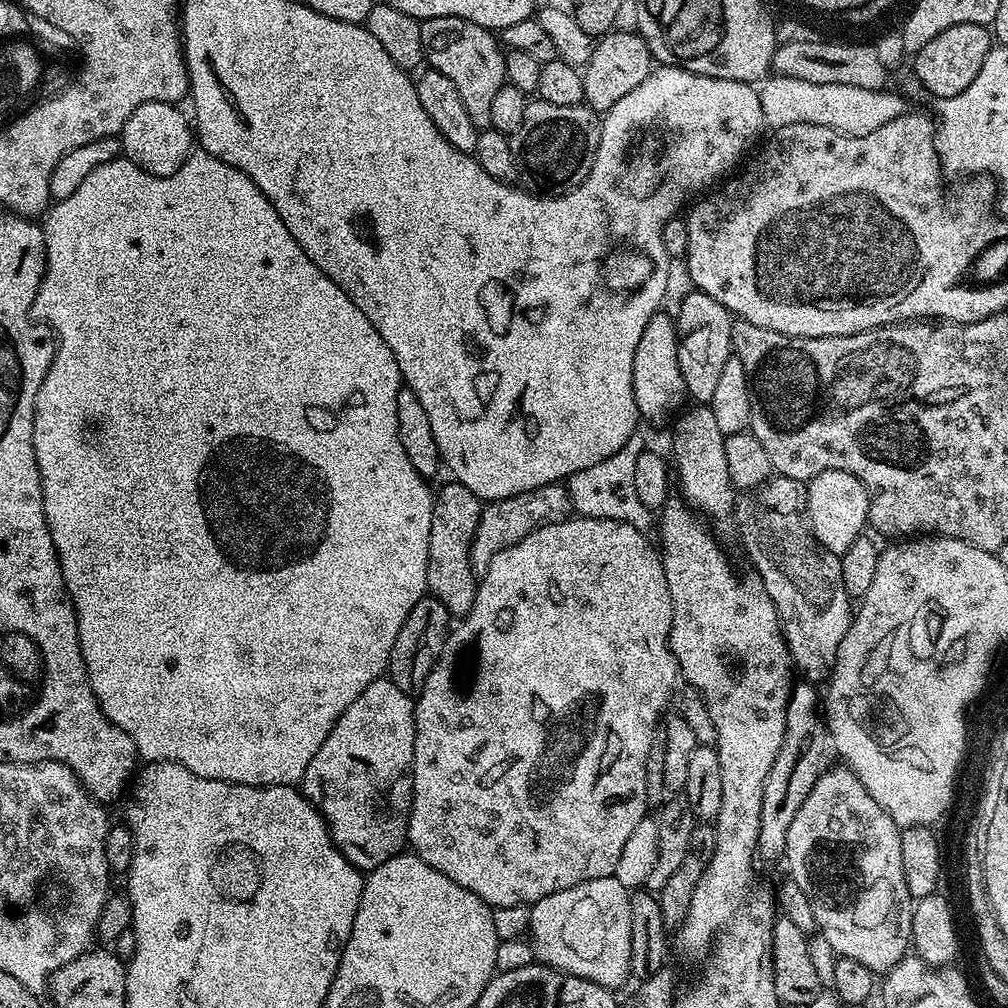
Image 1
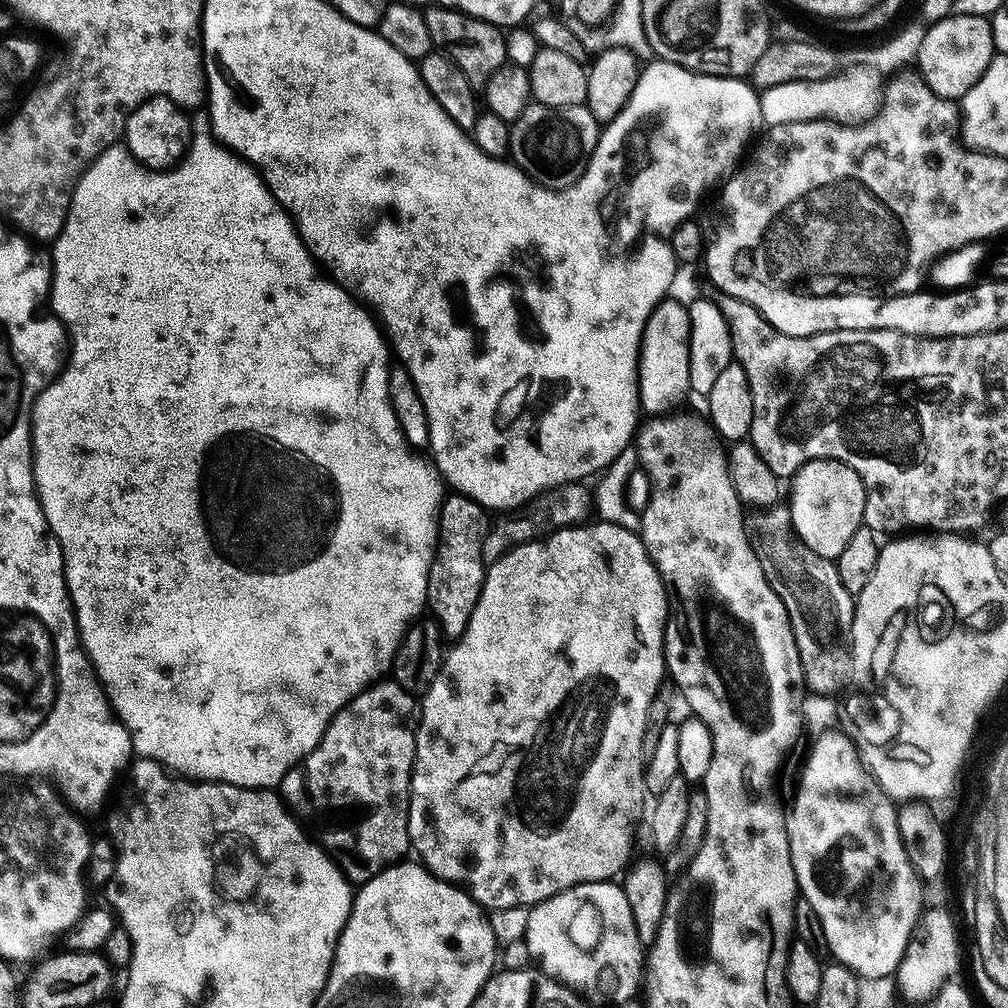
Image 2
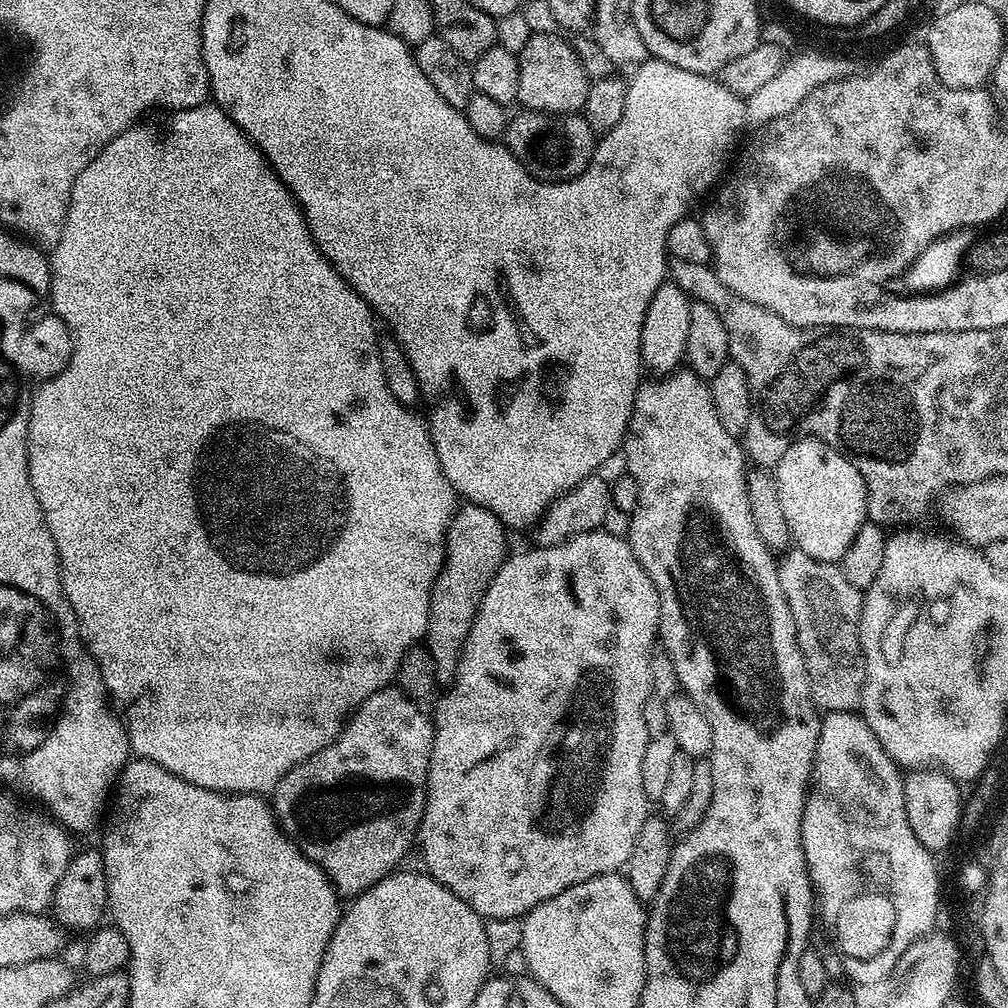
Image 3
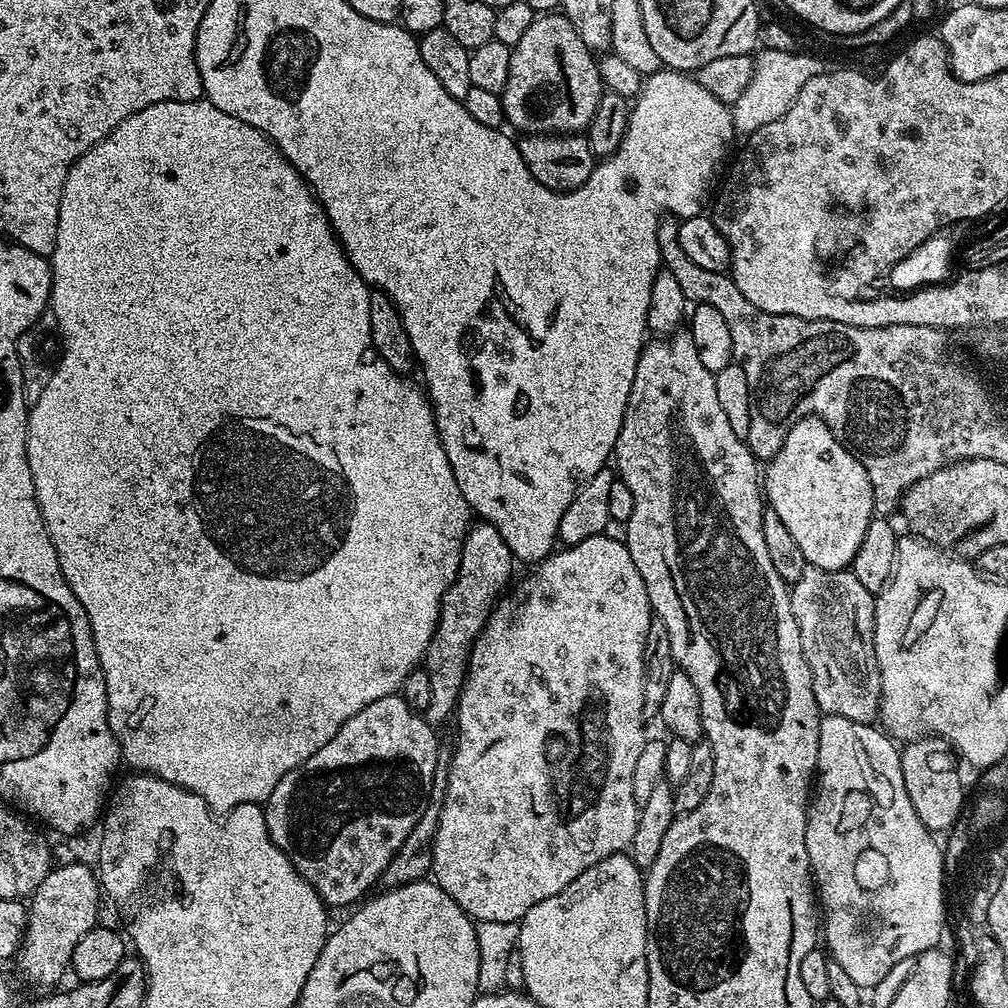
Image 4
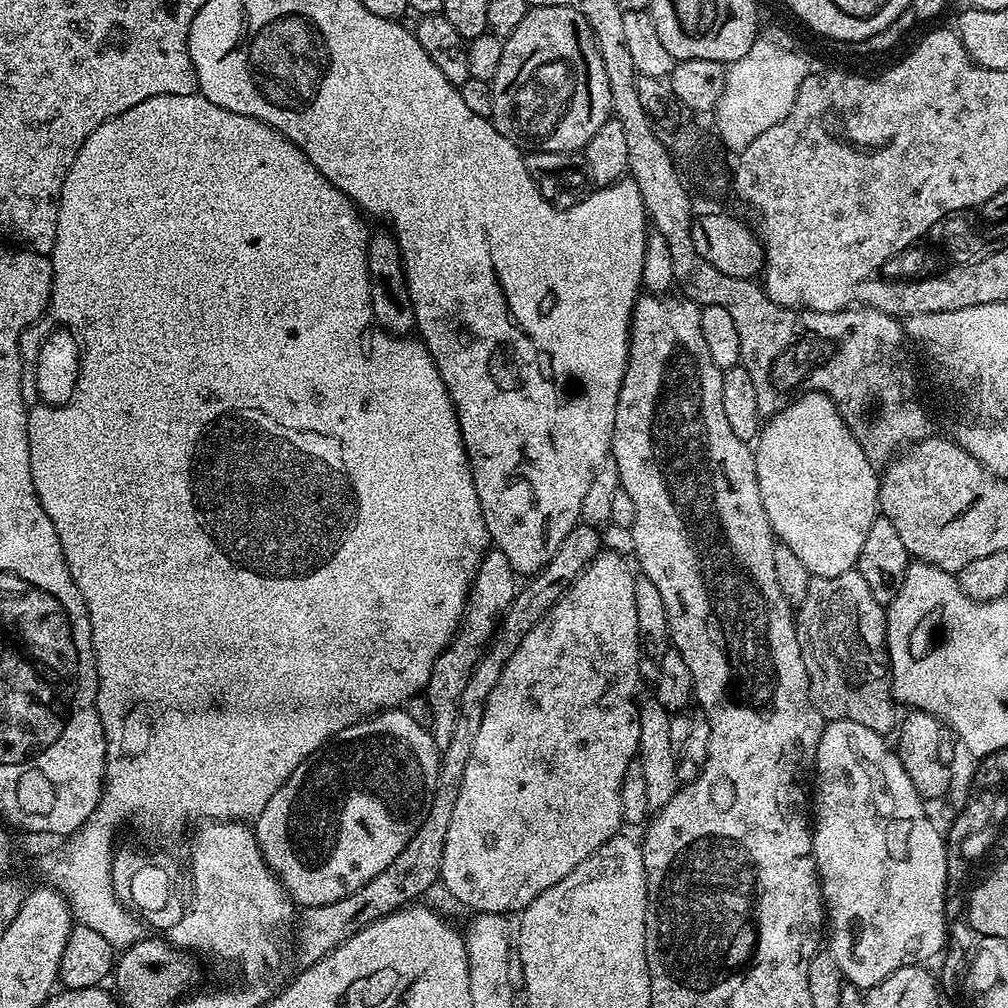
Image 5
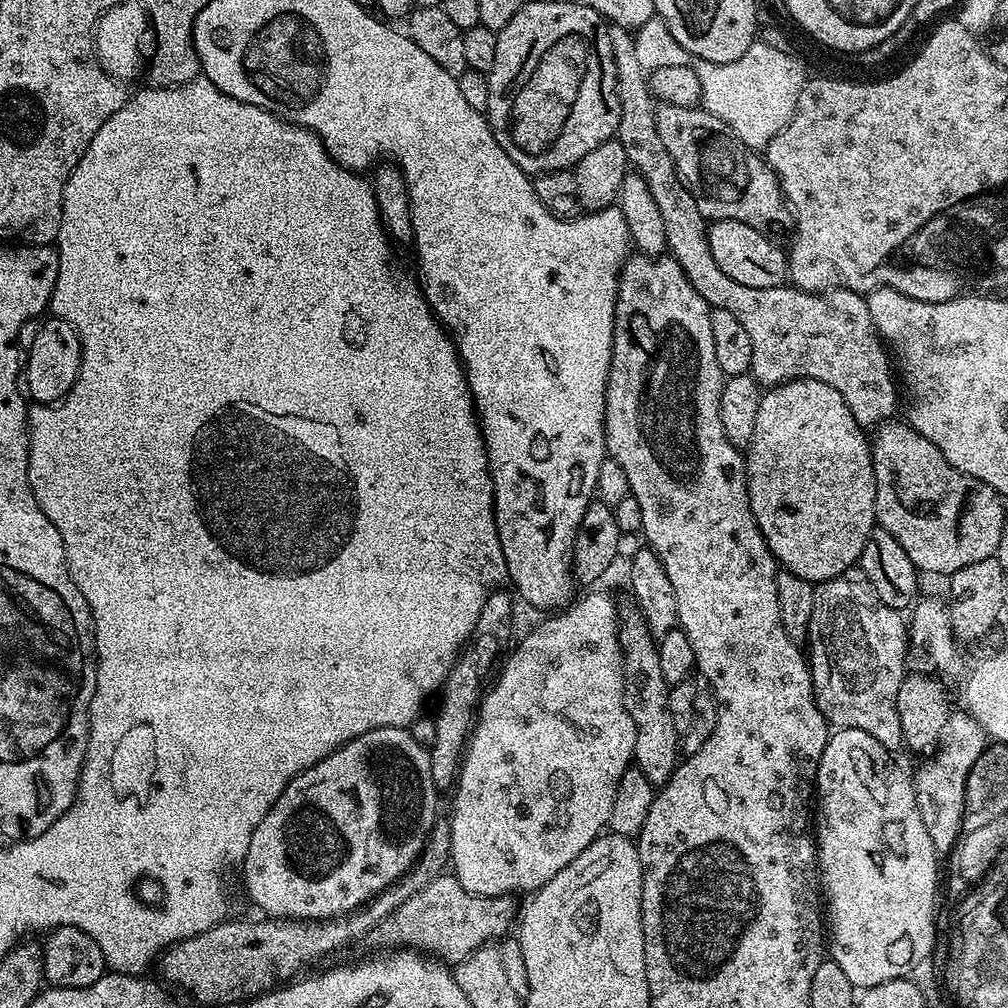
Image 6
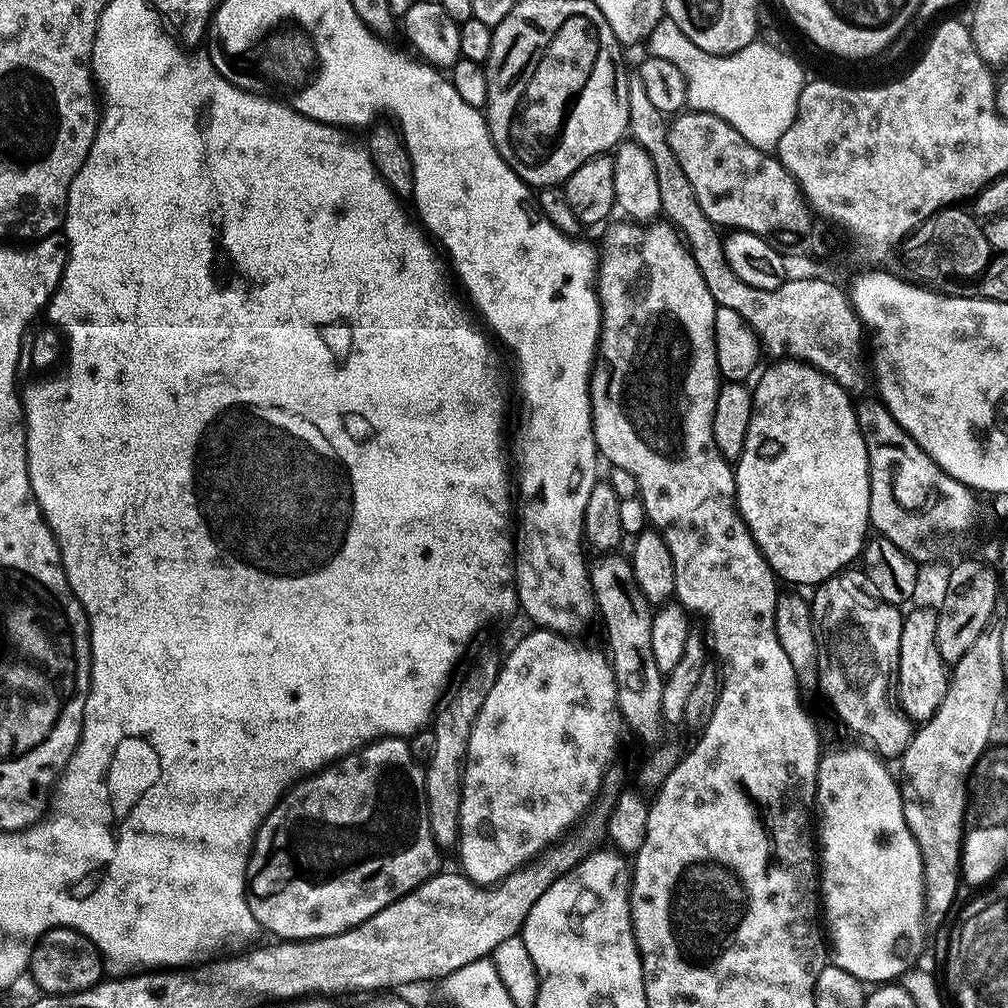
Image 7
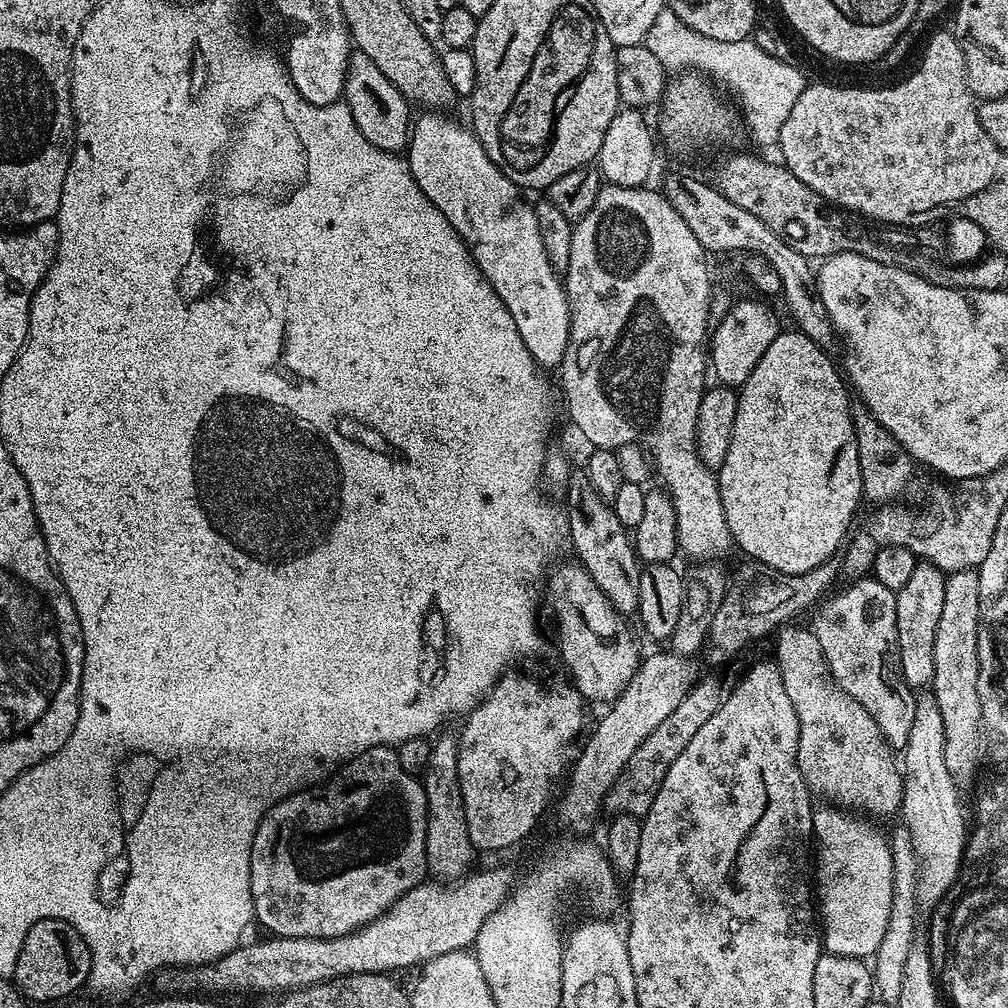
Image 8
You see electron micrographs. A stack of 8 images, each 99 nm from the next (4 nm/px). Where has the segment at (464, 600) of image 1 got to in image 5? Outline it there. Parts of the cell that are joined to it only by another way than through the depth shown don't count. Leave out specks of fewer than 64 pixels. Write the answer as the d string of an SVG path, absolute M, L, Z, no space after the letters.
M495 550L485 552L483 560L480 561L480 569L476 572L476 579L472 582L472 591L468 593L464 619L457 628L456 635L444 649L444 653L434 662L434 670L426 682L427 691L433 701L446 699L448 692L452 692L453 697L459 698L462 690L466 690L466 682L470 682L474 662L478 662L480 651L492 639L492 633L495 632L500 617L516 597L517 591L518 576L513 572L506 554Z

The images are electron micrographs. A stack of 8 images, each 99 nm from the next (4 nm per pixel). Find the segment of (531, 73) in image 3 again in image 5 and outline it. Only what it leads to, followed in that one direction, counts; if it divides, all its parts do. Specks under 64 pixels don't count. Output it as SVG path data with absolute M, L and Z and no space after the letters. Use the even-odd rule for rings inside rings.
M532 6L529 7L526 18L522 18L522 23L511 32L510 35L504 40L504 49L502 50L502 62L498 65L498 74L494 74L494 78L491 80L492 97L494 98L494 110L490 117L492 125L498 130L498 134L502 134L502 138L510 139L512 130L518 130L520 128L520 116L510 116L510 114L520 114L520 106L510 106L512 104L512 98L518 98L518 96L528 96L530 92L534 94L534 88L530 90L530 84L534 80L542 80L544 74L530 74L534 68L546 64L544 60L550 60L554 56L564 56L568 54L572 60L578 62L578 48L582 50L588 62L588 70L592 74L592 86L590 86L590 94L592 94L592 100L594 102L586 102L584 104L584 90L588 90L588 86L576 82L576 78L580 76L580 72L584 70L578 70L574 74L574 84L572 84L572 90L568 94L568 100L564 100L562 104L562 110L558 114L554 114L554 102L550 104L550 90L544 90L544 92L536 92L538 98L546 96L544 100L536 100L536 102L542 102L540 106L546 106L544 110L536 110L538 114L546 112L548 116L556 116L556 122L552 128L540 132L540 134L534 134L534 132L528 132L524 128L524 136L534 140L534 142L528 142L528 154L530 154L530 144L538 144L540 146L540 154L550 154L550 152L576 152L579 153L590 142L590 138L594 138L594 134L598 134L598 130L602 130L602 126L607 122L606 110L612 110L612 95L610 94L610 78L606 78L606 72L602 72L602 60L598 60L594 54L594 48L592 48L593 42L588 40L588 35L591 32L586 32L586 28L590 26L584 26L586 18L580 12L579 7L576 6L542 6L541 8ZM592 104L592 116L580 116L580 106L582 106L582 114L590 114L588 112L588 106Z

